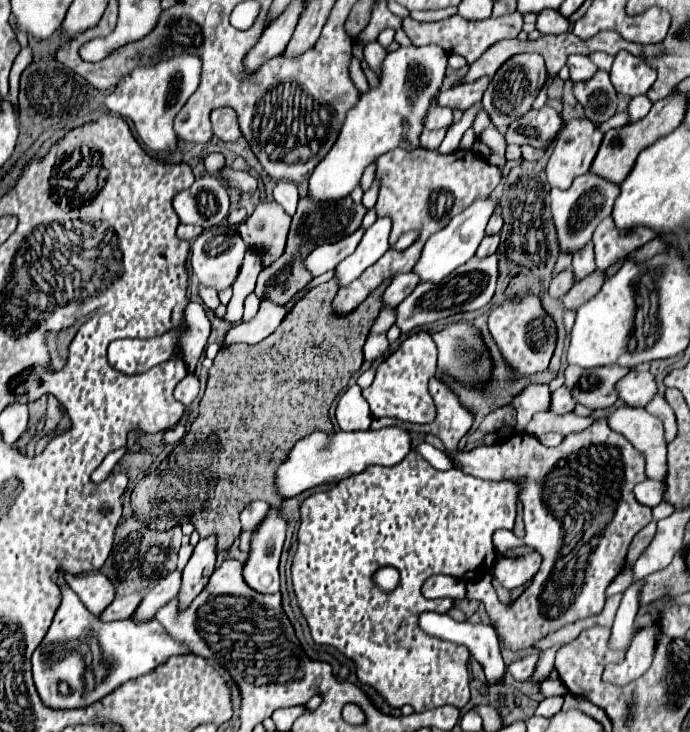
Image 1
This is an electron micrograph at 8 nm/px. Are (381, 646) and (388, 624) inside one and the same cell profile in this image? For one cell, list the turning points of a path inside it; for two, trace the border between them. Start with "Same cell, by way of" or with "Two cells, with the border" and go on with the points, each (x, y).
Same cell, by way of (383, 651), (392, 651)

